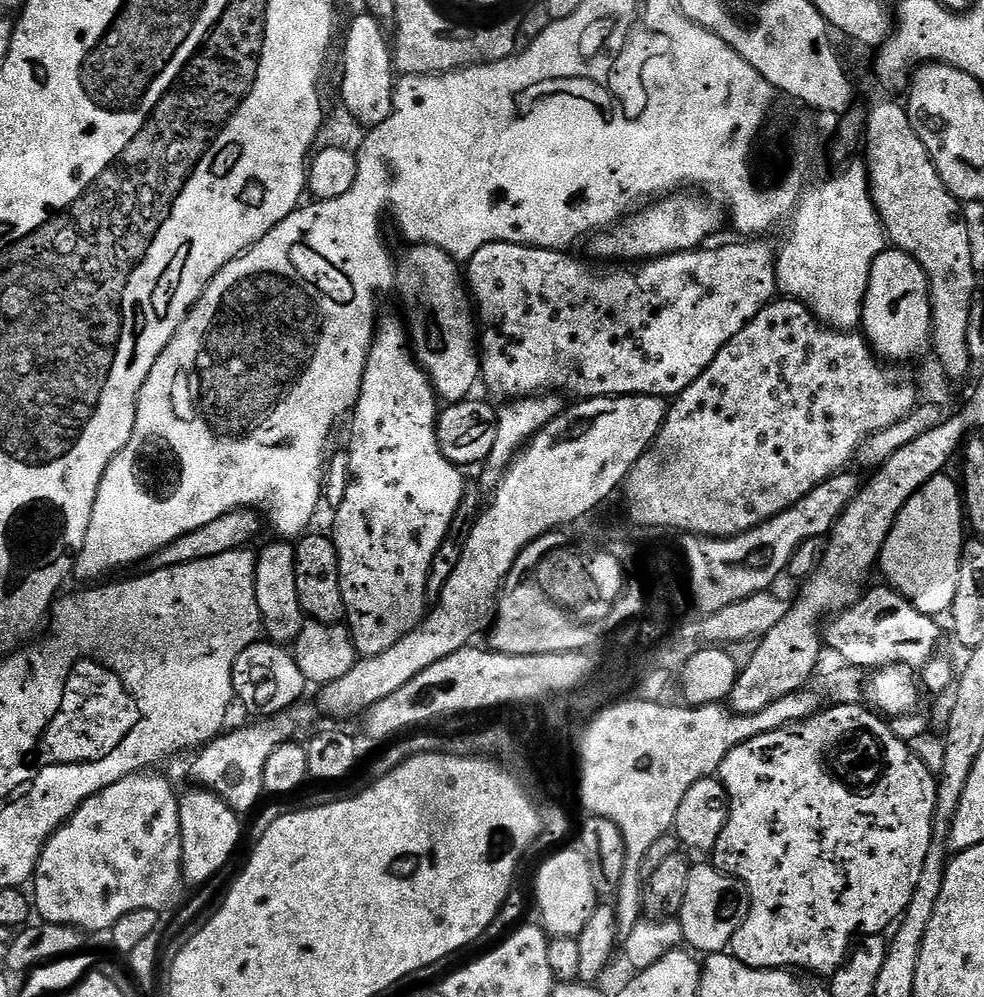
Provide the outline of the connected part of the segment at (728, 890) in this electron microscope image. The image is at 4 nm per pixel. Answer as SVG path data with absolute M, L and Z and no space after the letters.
M697 863L690 870L686 898L678 917L684 931L684 944L697 953L725 951L742 922L748 917L749 903L748 890L742 881L726 872L719 872L711 863Z

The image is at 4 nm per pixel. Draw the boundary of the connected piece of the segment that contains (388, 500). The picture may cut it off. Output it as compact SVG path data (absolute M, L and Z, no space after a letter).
M388 316L377 323L364 367L360 397L350 416L352 441L346 445L346 451L350 458L352 481L348 483L342 506L334 509L334 539L340 559L346 623L361 657L390 650L406 633L414 630L425 615L430 566L434 562L434 554L438 554L438 546L442 546L448 537L466 487L464 476L460 473L463 471L451 464L438 446L438 397L428 373L417 364L409 344L410 337L401 321L399 324L394 317Z

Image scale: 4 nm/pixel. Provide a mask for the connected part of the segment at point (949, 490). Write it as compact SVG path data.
M948 474L936 476L930 482L923 484L922 487L920 487L919 490L917 490L916 493L908 499L906 506L898 514L898 518L892 527L892 532L888 535L886 542L884 543L884 549L880 552L880 559L878 561L879 571L884 571L884 576L888 579L885 581L887 581L891 587L895 588L900 595L906 597L907 600L911 602L911 604L913 604L913 606L915 606L915 608L917 608L922 614L935 616L937 618L943 617L943 612L945 615L945 613L951 609L952 603L954 602L954 594L958 590L958 566L960 565L960 555L962 554L962 550L966 543L966 535L964 536L964 532L966 533L966 513L962 503L961 485L957 483L957 481L955 484L955 482L948 477Z

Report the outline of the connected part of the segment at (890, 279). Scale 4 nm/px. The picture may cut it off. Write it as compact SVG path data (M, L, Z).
M889 247L878 254L870 270L864 299L863 335L885 361L904 362L900 360L929 351L932 327L932 295L922 266L910 254Z

